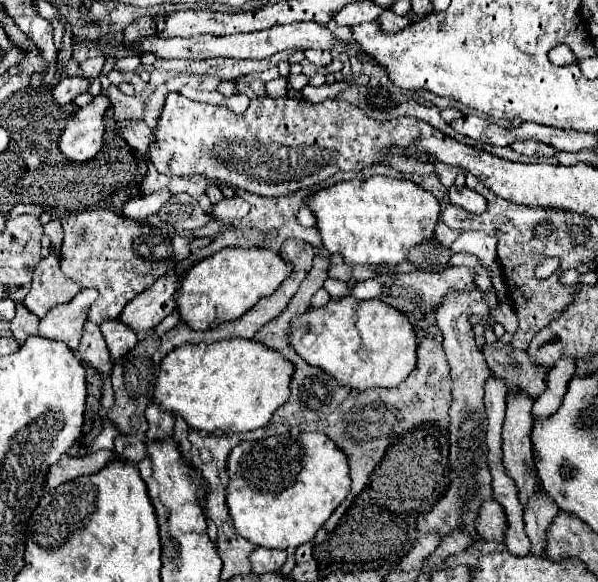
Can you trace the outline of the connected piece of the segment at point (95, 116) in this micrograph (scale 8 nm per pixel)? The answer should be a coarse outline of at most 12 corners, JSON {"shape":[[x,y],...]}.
{"shape":[[97,95],[67,121],[59,151],[87,163],[105,143],[111,99]]}

